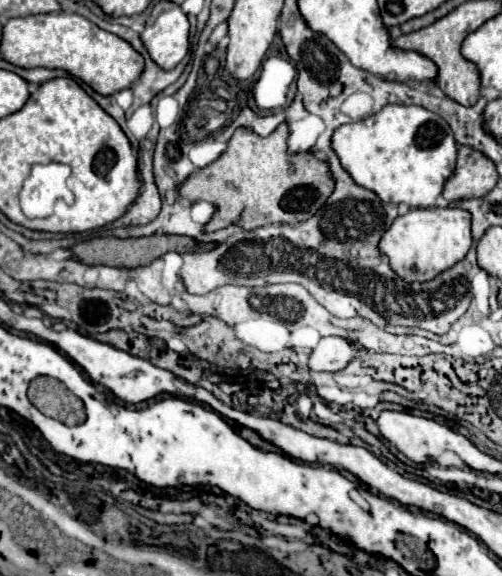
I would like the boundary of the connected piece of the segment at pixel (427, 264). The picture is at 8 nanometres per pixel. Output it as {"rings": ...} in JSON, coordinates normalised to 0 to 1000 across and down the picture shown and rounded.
{"rings":[[[847,359],[847,363],[819,363],[811,373],[791,377],[783,391],[767,401],[755,429],[763,443],[775,446],[779,467],[803,481],[807,488],[855,488],[871,481],[878,470],[902,464],[910,453],[918,453],[934,429],[938,429],[938,370],[914,359]]]}

